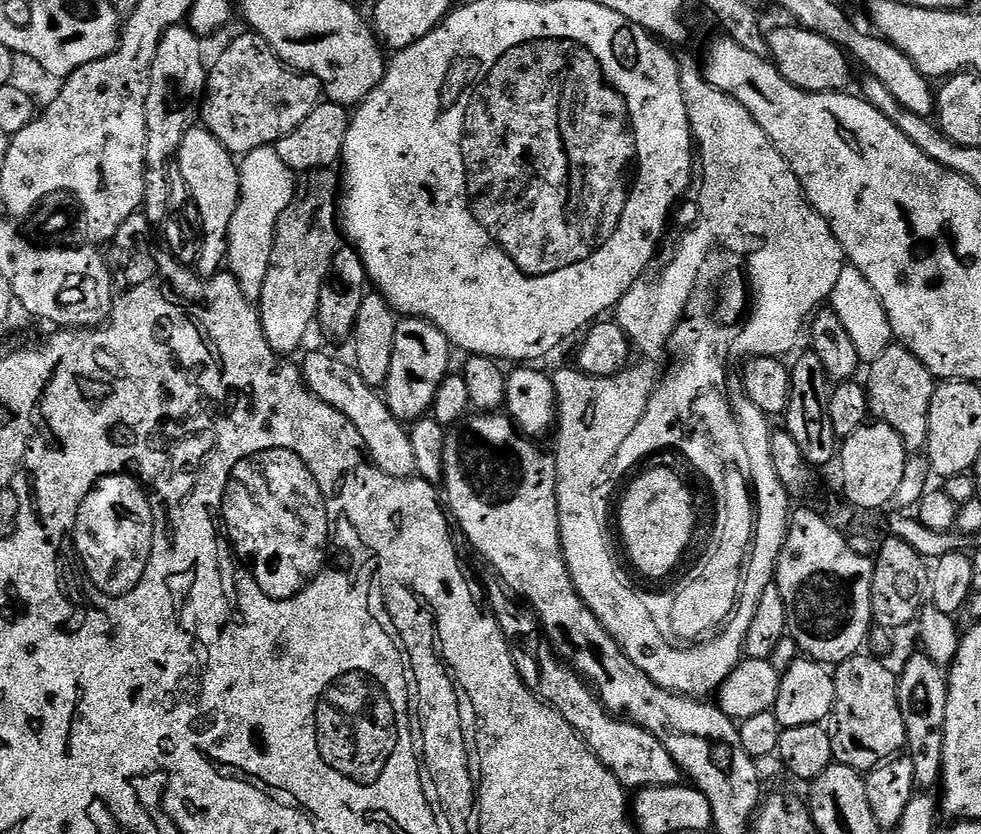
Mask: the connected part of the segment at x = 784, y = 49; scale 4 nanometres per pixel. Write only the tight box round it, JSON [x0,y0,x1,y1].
[767,26,849,92]

